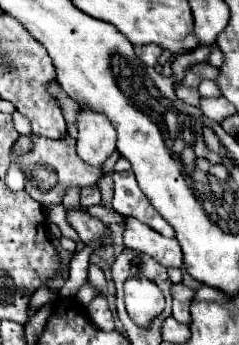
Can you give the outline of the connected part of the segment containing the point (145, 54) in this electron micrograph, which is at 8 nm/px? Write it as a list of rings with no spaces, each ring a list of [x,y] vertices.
[[[144,44],[144,46],[134,46],[136,56],[146,64],[146,66],[156,66],[158,58],[162,56],[162,48],[158,48],[156,44]]]

